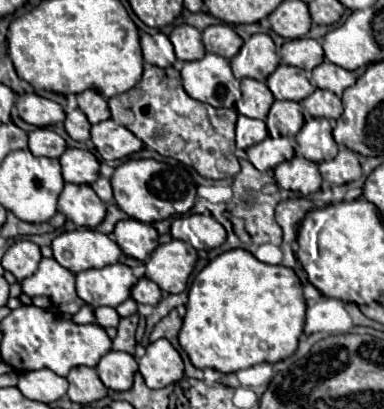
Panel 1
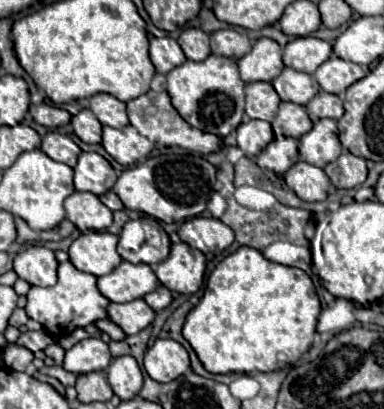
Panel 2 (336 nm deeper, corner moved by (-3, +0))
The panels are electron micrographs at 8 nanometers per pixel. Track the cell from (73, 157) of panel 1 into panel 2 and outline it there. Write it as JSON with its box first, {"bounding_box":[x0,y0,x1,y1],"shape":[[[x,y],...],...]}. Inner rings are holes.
{"bounding_box":[74,152,116,194],"shape":[[[82,152],[78,164],[74,166],[74,186],[80,192],[104,194],[116,182],[116,170],[106,158],[96,152]]]}

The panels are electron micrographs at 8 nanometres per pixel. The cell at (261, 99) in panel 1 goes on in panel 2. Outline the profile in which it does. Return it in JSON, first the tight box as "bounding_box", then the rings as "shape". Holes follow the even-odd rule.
{"bounding_box":[244,82,280,122],"shape":[[[250,82],[244,86],[244,90],[246,90],[246,114],[250,118],[272,122],[280,106],[280,96],[272,88],[272,84]]]}

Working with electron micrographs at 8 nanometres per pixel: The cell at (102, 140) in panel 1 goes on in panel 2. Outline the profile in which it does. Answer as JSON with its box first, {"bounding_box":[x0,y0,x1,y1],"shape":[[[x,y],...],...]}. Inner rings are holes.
{"bounding_box":[102,126,154,166],"shape":[[[106,126],[102,134],[102,146],[118,164],[132,166],[148,158],[148,154],[154,148],[154,142],[138,134],[134,126],[126,126],[122,130]]]}

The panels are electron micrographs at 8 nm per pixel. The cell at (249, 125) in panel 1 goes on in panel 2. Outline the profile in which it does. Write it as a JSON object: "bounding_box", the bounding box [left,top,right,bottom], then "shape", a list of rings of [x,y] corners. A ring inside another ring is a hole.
{"bounding_box":[236,120,272,158],"shape":[[[244,120],[236,130],[236,142],[248,158],[258,156],[272,138],[272,126],[266,120]]]}

